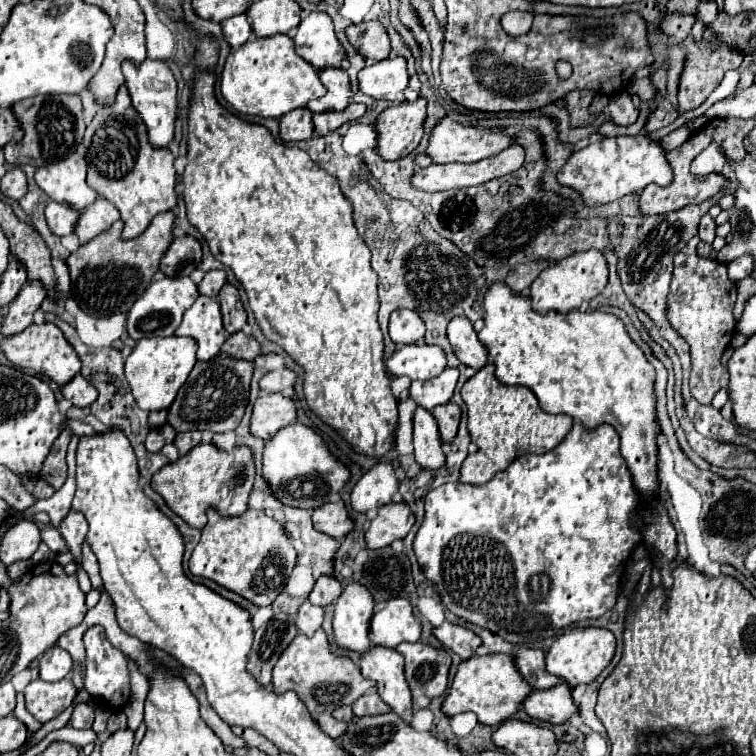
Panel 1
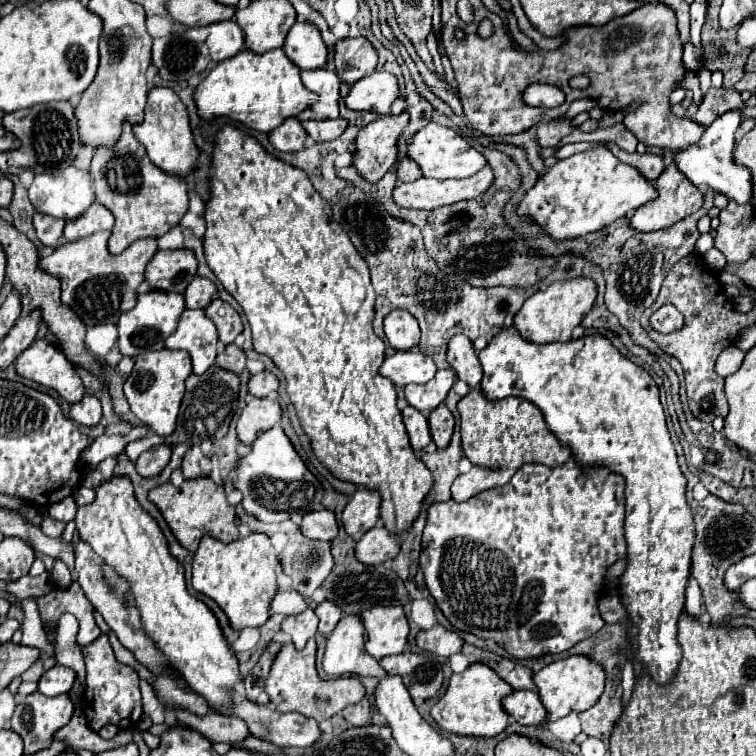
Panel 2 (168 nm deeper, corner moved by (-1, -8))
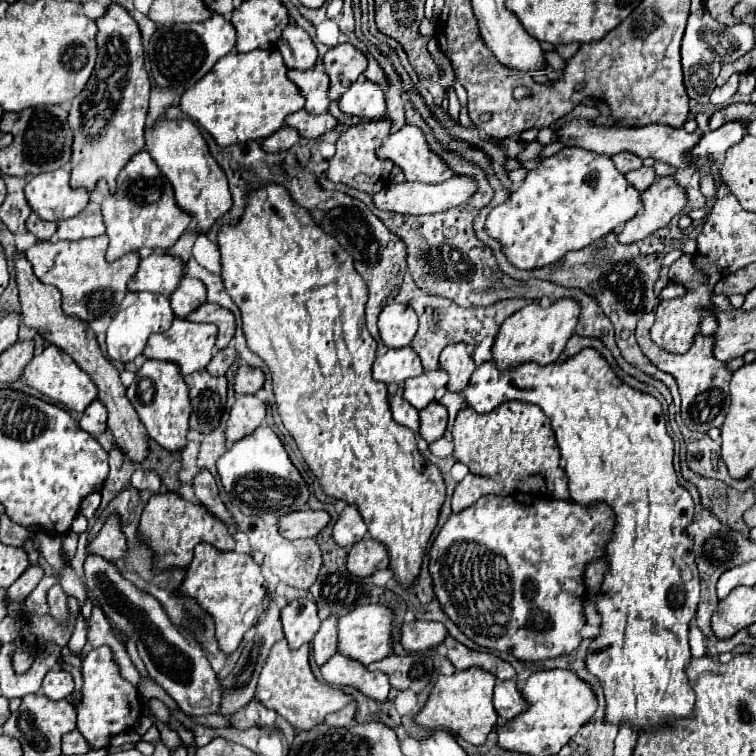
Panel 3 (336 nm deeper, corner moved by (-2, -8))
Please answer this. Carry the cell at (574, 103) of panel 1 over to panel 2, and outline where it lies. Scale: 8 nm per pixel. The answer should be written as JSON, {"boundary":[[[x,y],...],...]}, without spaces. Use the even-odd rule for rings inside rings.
{"boundary":[[[551,120],[551,122],[539,122],[535,128],[535,136],[541,148],[555,146],[565,134],[573,132],[575,128],[571,126],[571,120]]]}

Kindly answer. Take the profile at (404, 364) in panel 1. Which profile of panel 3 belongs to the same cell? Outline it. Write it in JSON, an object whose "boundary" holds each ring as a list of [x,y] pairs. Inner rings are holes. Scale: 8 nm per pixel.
{"boundary":[[[398,348],[388,350],[386,354],[378,356],[372,366],[372,376],[378,382],[384,384],[402,384],[408,378],[420,376],[424,372],[424,366],[420,362],[420,356],[410,348]]]}

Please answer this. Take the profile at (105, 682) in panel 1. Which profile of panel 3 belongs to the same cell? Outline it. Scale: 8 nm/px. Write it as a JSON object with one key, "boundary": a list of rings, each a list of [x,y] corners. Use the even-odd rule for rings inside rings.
{"boundary":[[[108,646],[94,648],[84,656],[82,676],[84,676],[82,698],[76,708],[78,730],[92,744],[92,748],[102,748],[102,746],[108,746],[108,738],[112,734],[128,732],[138,724],[138,720],[142,718],[142,700],[138,690],[120,676]]]}

